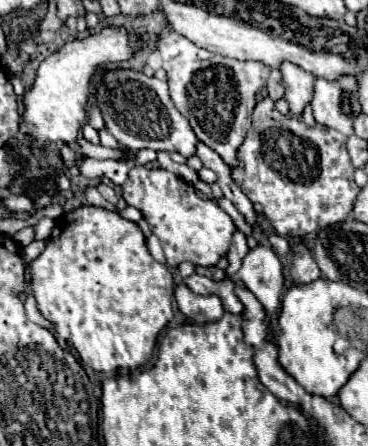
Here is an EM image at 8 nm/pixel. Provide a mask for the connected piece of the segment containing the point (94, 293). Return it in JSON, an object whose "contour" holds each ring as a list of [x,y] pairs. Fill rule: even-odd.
{"contour":[[[81,206],[59,216],[47,240],[47,248],[29,264],[29,270],[39,312],[57,324],[57,336],[71,344],[79,352],[83,364],[91,366],[95,372],[139,368],[149,362],[157,334],[173,318],[175,282],[169,268],[153,260],[141,228],[113,210]]]}

